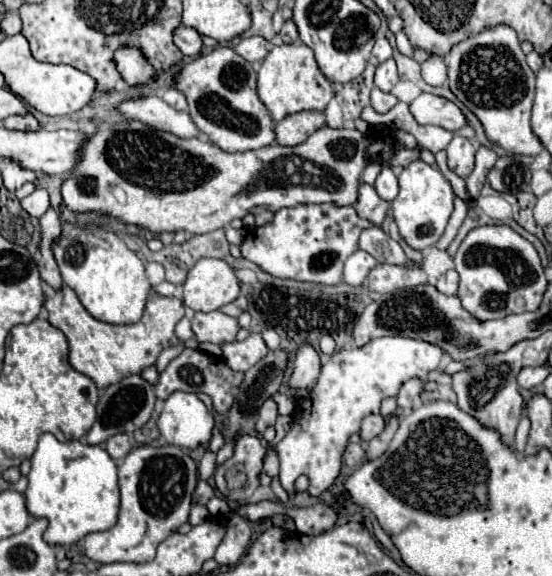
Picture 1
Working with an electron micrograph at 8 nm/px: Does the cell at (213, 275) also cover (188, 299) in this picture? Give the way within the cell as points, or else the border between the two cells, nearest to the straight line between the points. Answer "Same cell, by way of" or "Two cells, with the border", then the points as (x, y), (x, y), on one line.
Same cell, by way of (194, 297)

